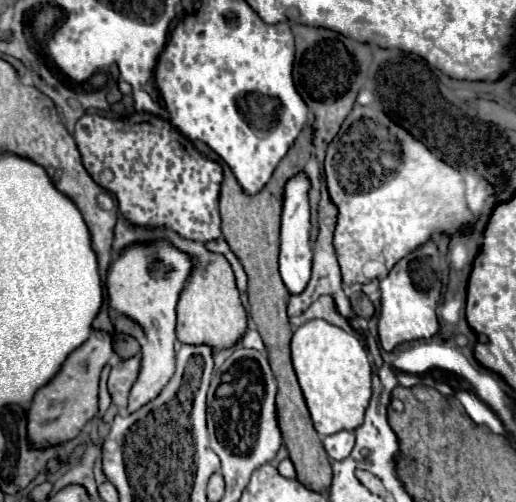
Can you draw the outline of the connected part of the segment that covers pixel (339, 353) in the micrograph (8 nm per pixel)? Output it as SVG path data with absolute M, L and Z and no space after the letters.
M310 319L294 331L290 348L294 371L318 435L326 437L342 429L354 431L362 425L372 395L372 365L360 339L324 319Z

